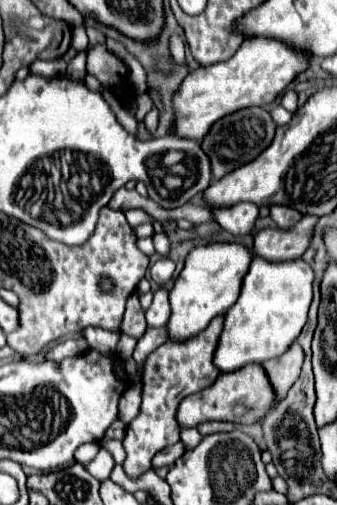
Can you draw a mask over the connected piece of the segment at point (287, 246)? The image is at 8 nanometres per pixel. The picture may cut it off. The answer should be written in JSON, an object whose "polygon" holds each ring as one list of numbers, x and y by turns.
{"polygon":[[303,216,297,222,297,226,291,230,277,230,277,228,259,230,255,234,255,246,253,246,255,254,271,262,299,258,309,246,309,238,315,222,317,218]]}

